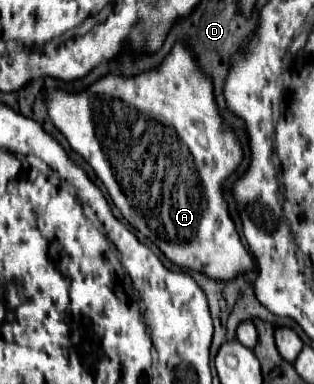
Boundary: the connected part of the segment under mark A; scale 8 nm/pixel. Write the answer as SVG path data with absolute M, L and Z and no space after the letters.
M175 43L163 65L155 71L141 73L139 81L137 77L123 79L107 75L83 93L47 91L47 113L71 149L95 169L123 217L151 239L169 261L225 281L253 269L253 259L241 245L221 193L223 181L239 167L243 153L233 131L219 119L211 79L197 69L197 61L185 45Z

